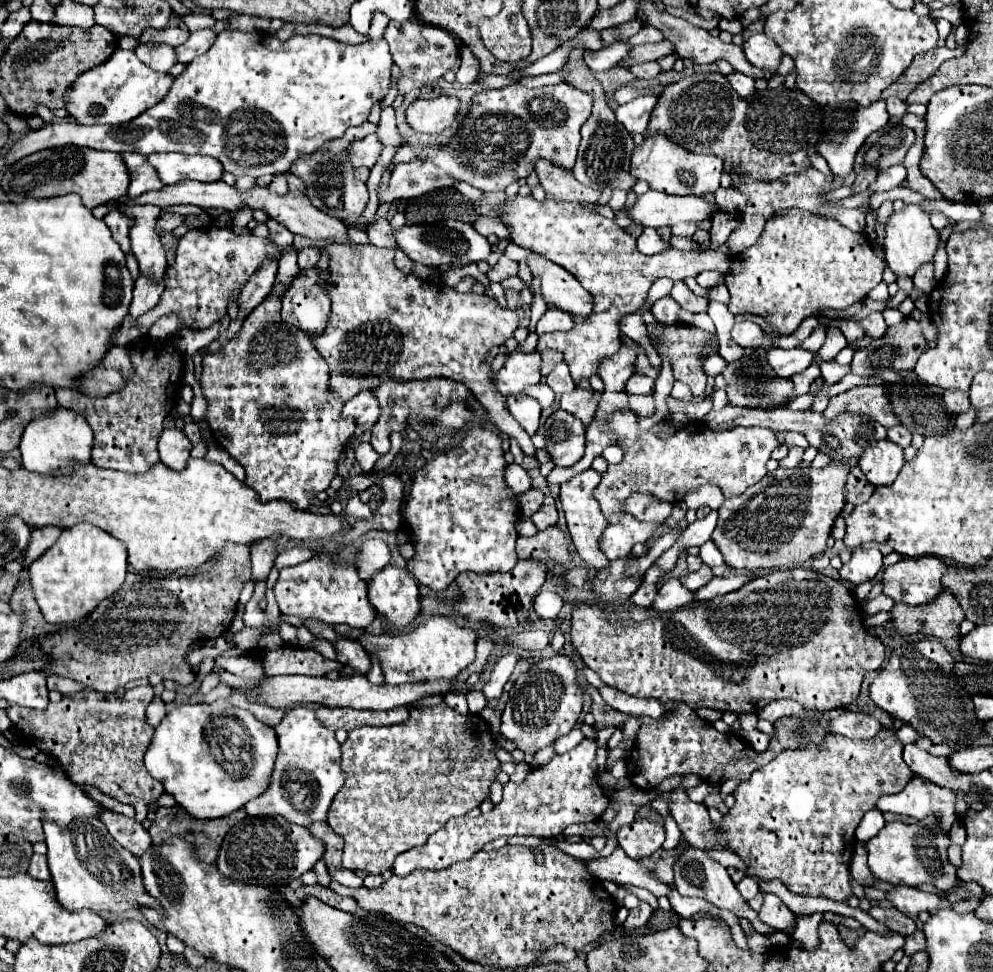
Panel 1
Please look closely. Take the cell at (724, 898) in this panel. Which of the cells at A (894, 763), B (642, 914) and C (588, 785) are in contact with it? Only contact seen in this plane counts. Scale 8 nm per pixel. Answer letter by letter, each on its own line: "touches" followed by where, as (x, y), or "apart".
A: touches (698, 847)
B: apart
C: apart

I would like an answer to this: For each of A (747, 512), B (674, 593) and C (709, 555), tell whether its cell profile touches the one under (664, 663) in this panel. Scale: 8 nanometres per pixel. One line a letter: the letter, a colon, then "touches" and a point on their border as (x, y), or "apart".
A: touches (785, 567)
B: touches (664, 611)
C: apart

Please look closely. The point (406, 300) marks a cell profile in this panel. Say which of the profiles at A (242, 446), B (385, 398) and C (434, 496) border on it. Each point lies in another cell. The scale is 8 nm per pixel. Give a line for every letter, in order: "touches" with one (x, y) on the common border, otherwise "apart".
A: touches (328, 369)
B: touches (436, 376)
C: touches (497, 430)

